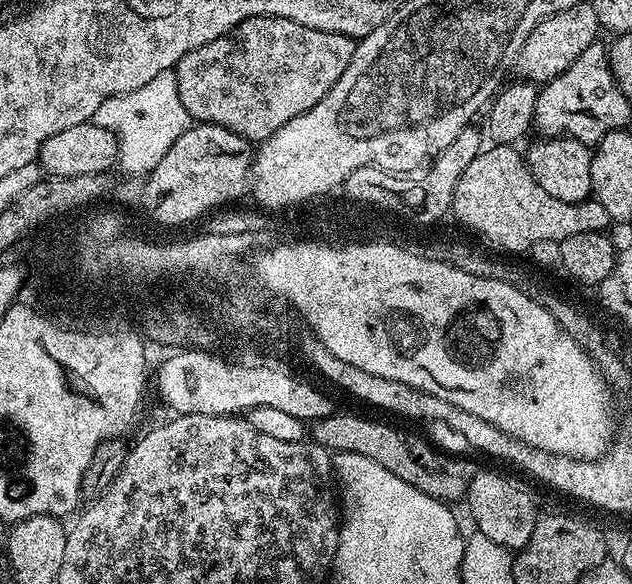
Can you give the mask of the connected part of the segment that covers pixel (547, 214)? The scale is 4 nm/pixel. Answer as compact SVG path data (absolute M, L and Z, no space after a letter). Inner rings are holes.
M490 144L482 148L471 163L467 163L453 192L451 213L458 222L476 226L509 255L524 254L535 243L543 243L543 239L561 242L571 235L587 231L600 233L610 228L611 222L603 203L595 199L563 203L563 199L547 195L547 191L535 183L519 149L512 145Z

